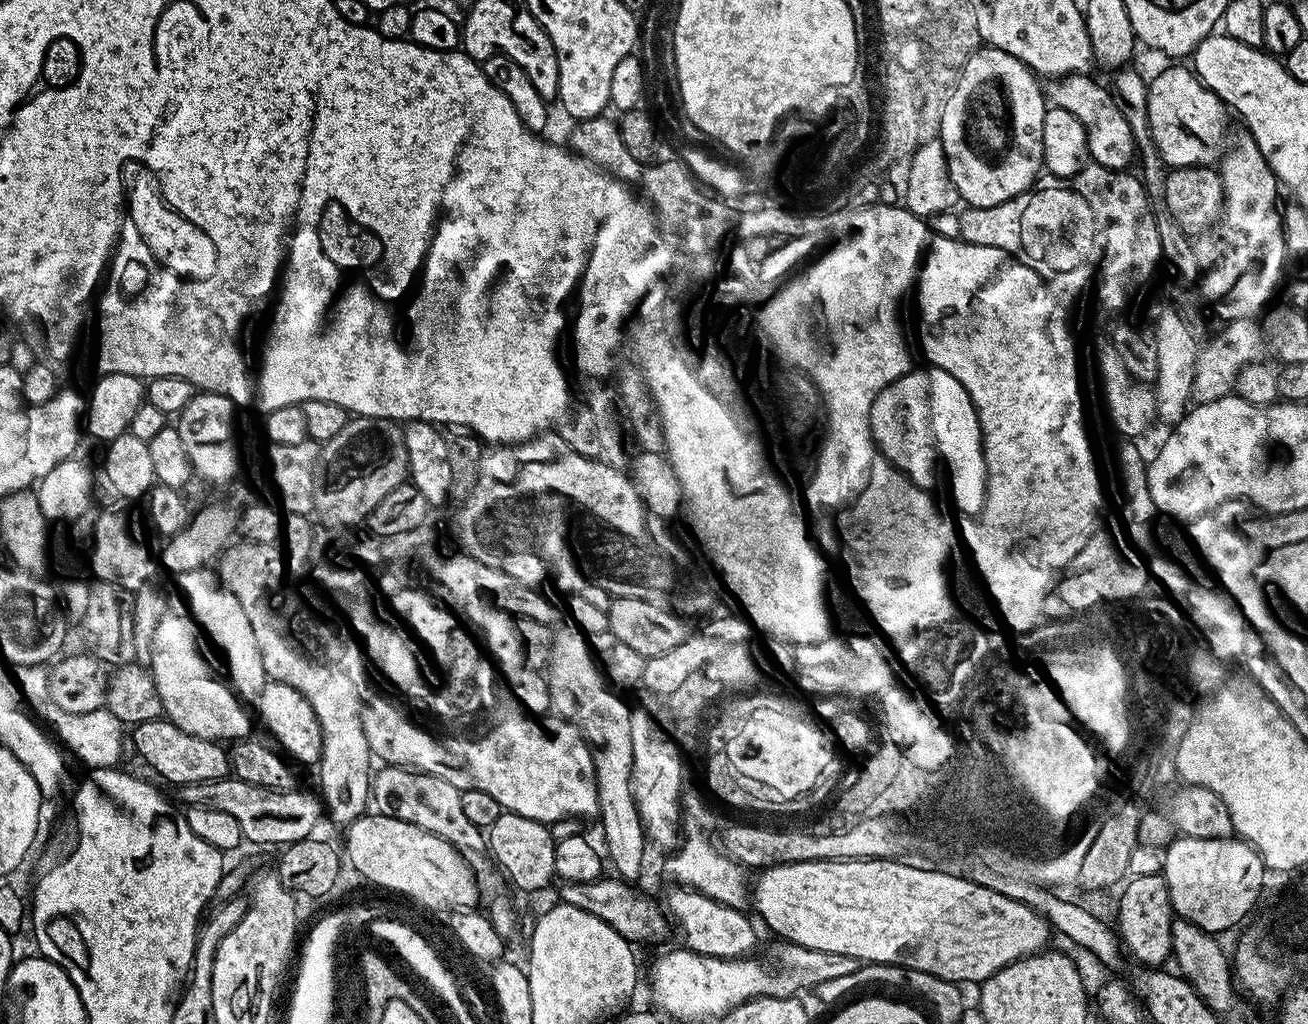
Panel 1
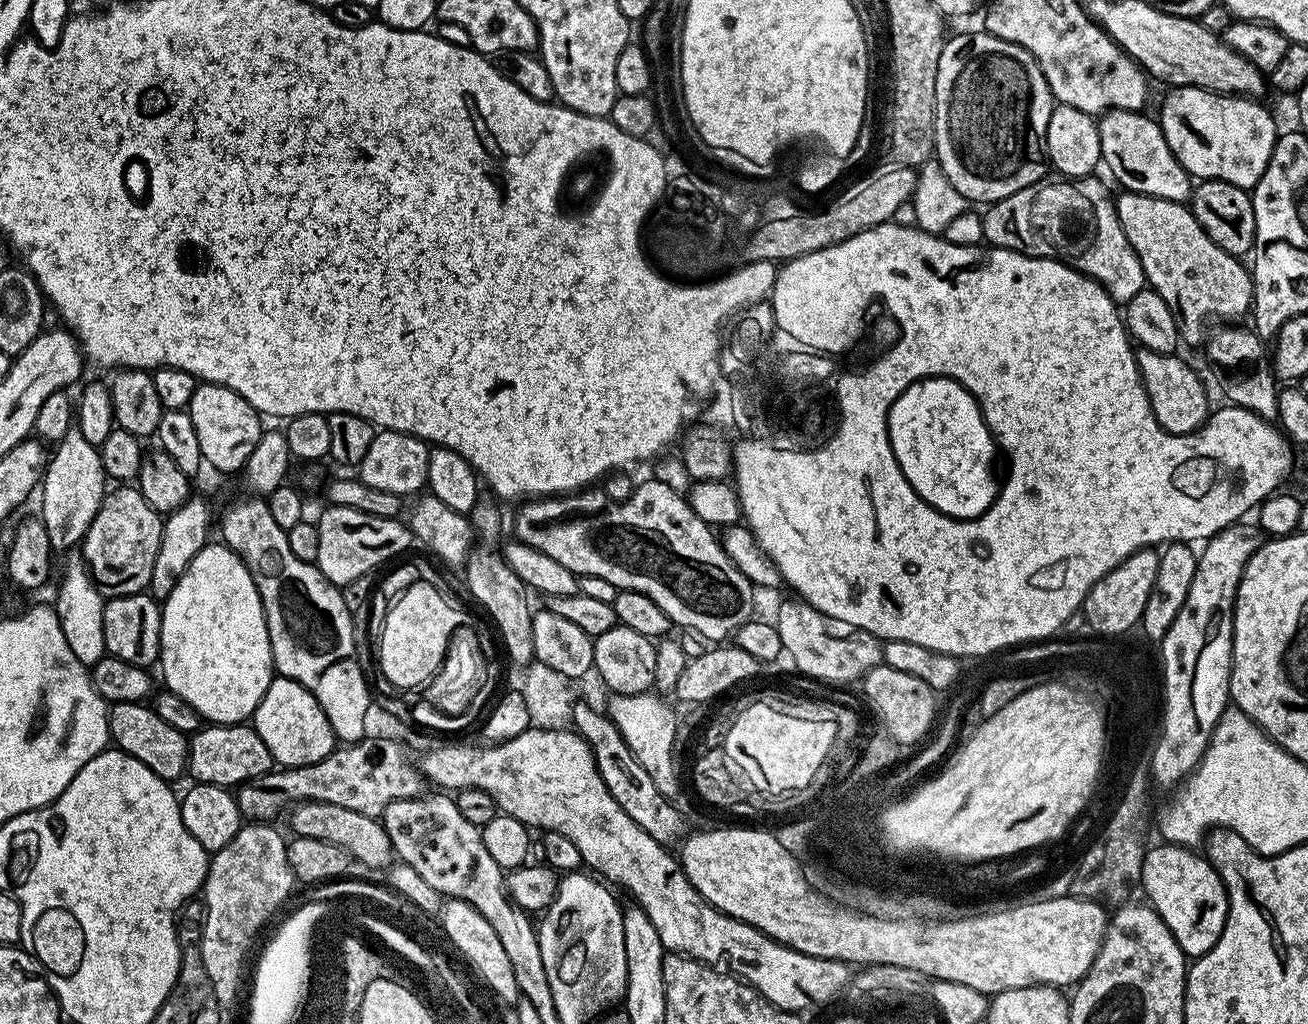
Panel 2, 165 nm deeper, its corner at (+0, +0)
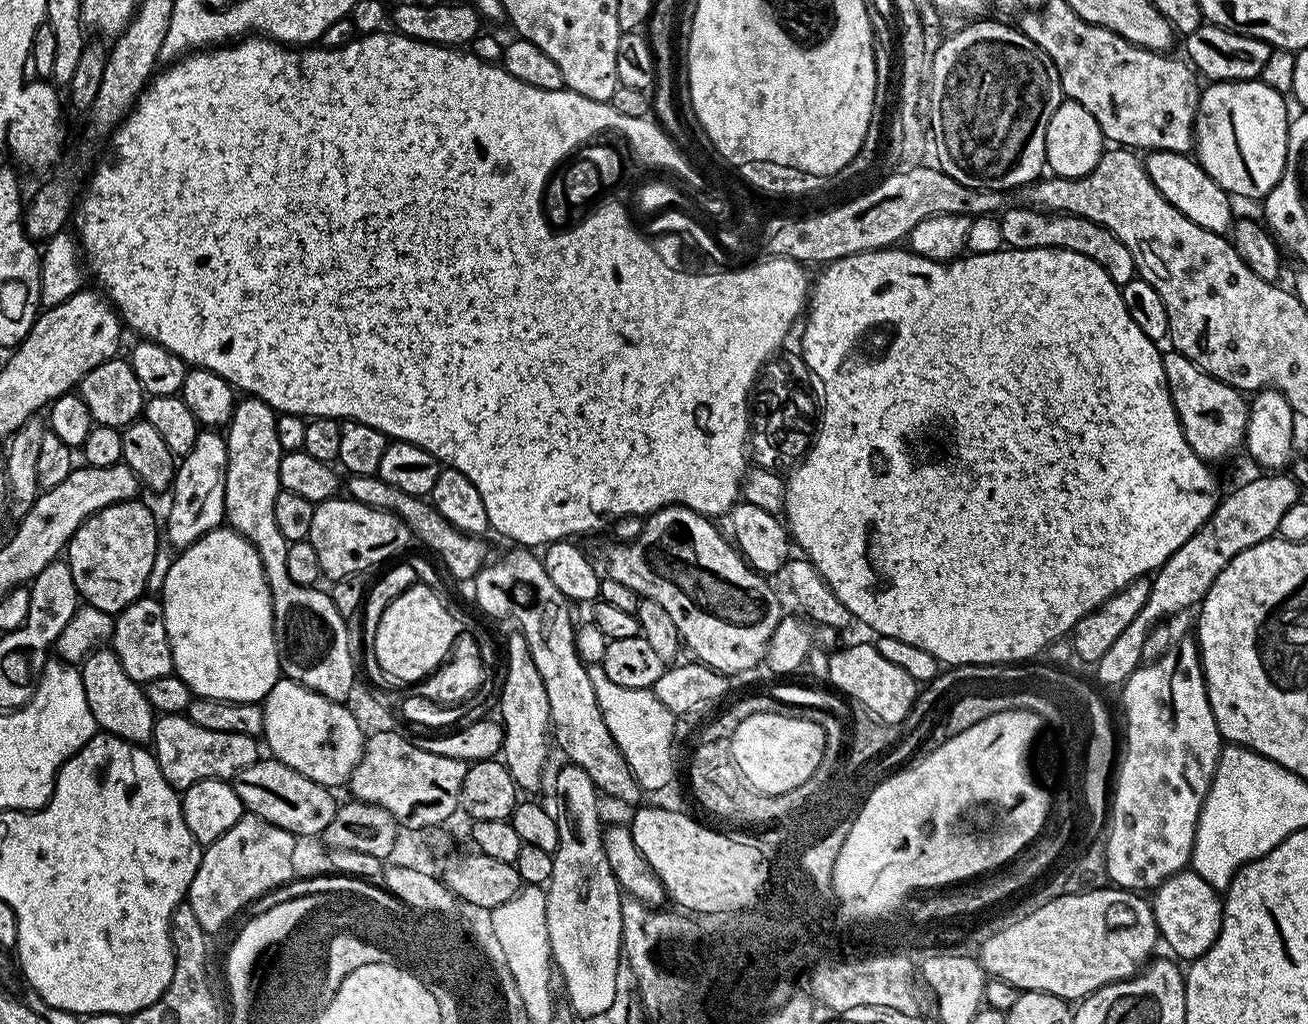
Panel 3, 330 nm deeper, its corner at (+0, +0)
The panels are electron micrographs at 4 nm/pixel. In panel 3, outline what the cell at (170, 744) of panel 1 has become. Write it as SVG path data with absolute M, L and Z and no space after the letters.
M101 646L89 653L79 665L82 686L86 686L86 702L90 702L90 714L94 714L96 727L101 733L129 740L131 744L147 745L158 719L146 698L143 687L134 682L122 670L116 653L111 647Z

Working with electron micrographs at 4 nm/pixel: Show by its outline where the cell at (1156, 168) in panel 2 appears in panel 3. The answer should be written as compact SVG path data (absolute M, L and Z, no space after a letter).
M1170 150L1149 151L1143 157L1143 162L1154 186L1158 186L1158 194L1162 194L1162 198L1166 198L1166 202L1170 202L1170 206L1174 206L1179 212L1186 214L1186 218L1190 218L1190 222L1221 234L1227 233L1231 229L1234 215L1232 216L1231 202L1233 203L1233 201L1230 199L1229 193L1220 188L1218 182L1214 182L1214 178L1210 178L1210 174L1206 174L1191 155Z

